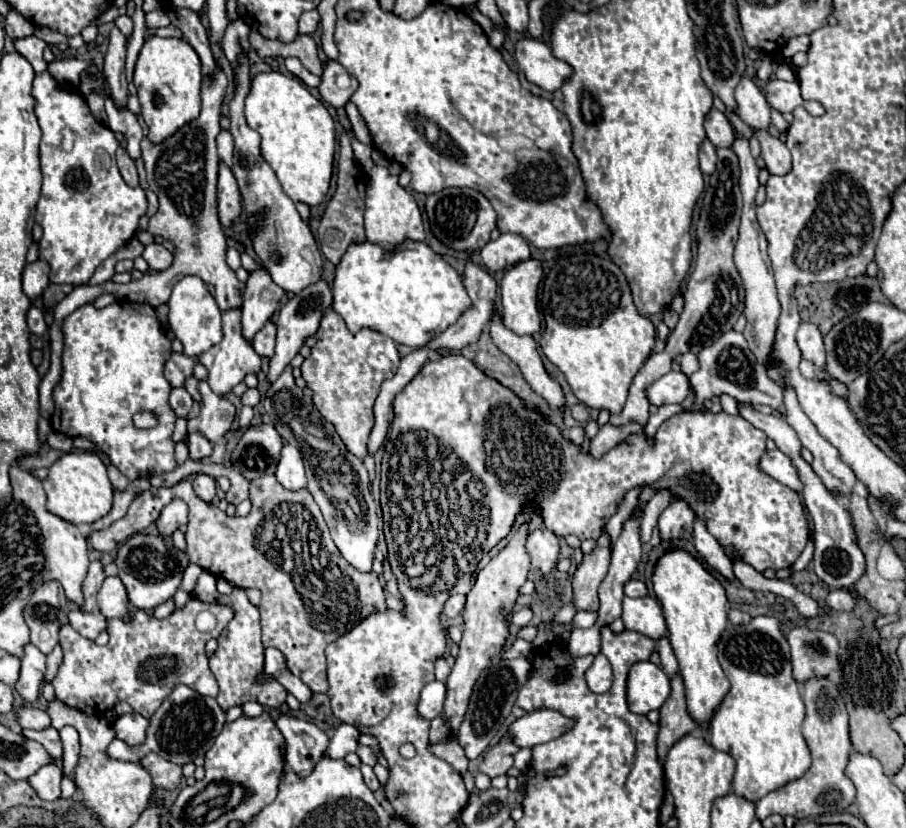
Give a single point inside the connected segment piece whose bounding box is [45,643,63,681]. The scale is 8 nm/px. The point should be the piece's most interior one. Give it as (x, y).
(54, 658)

